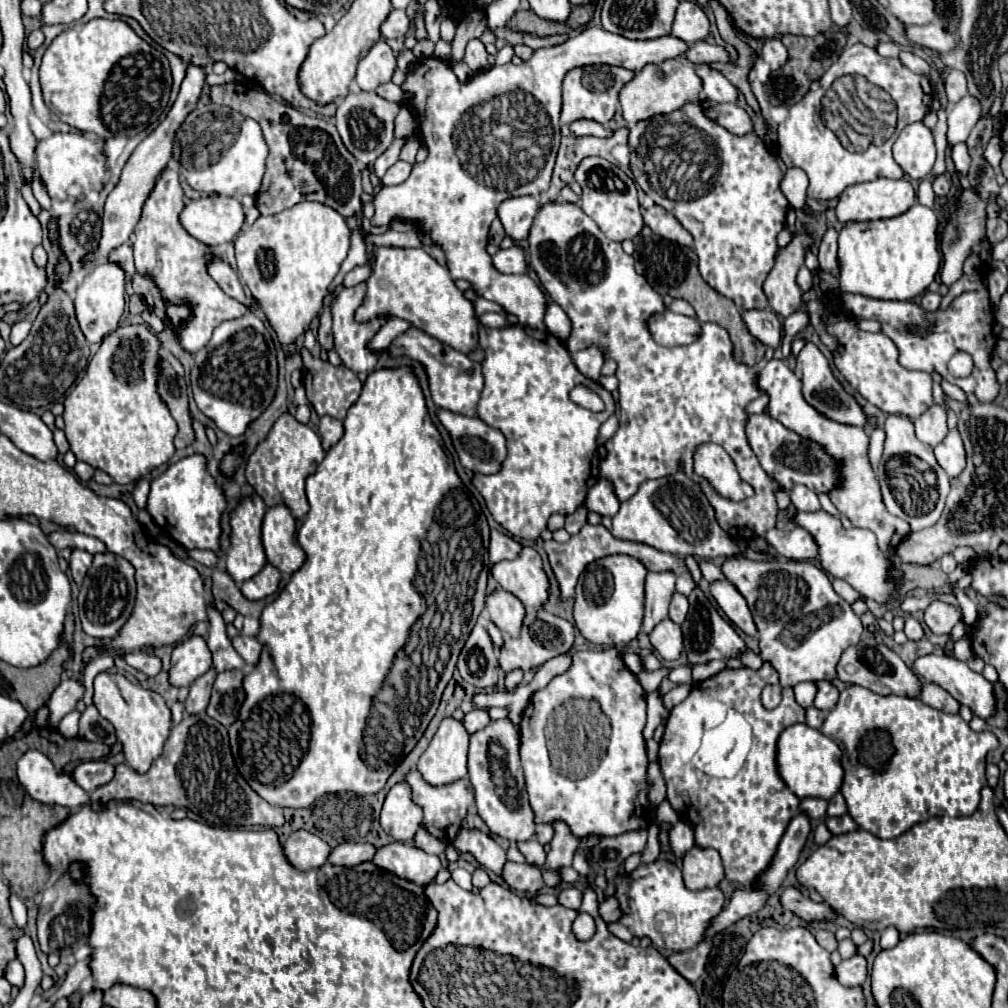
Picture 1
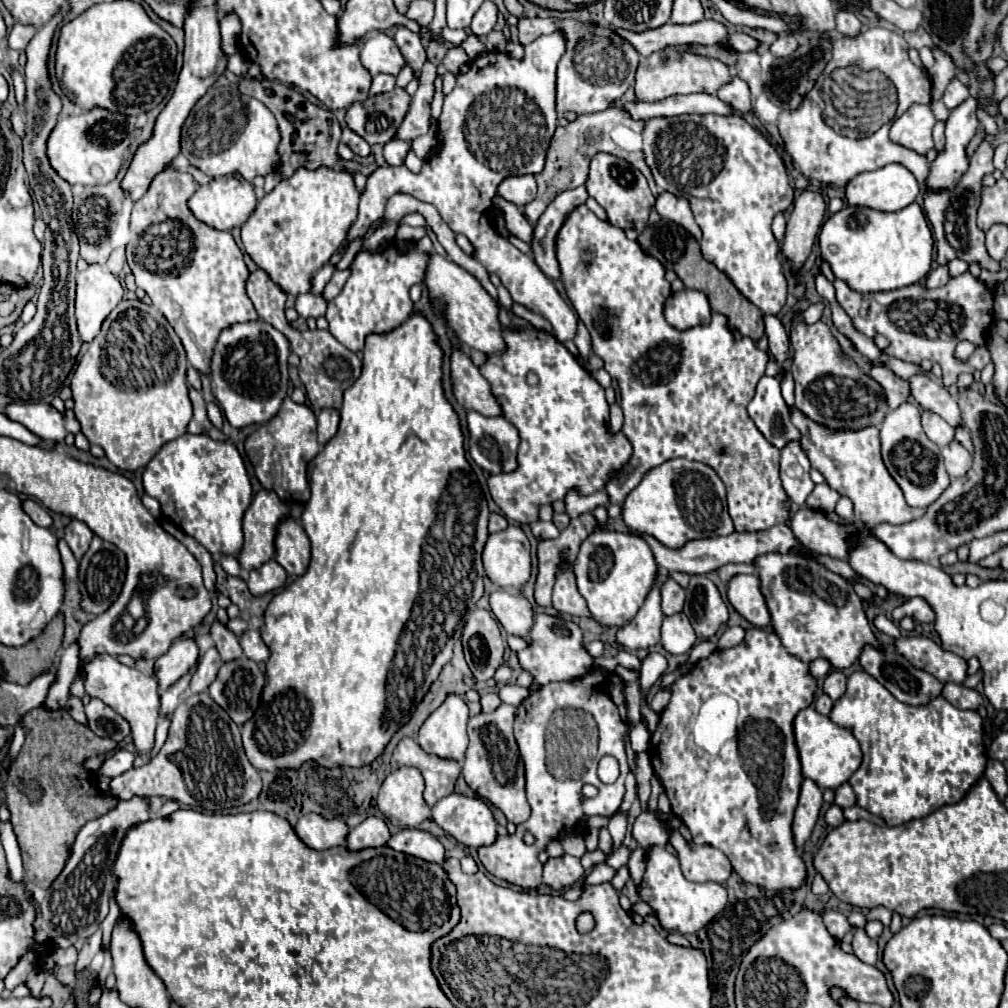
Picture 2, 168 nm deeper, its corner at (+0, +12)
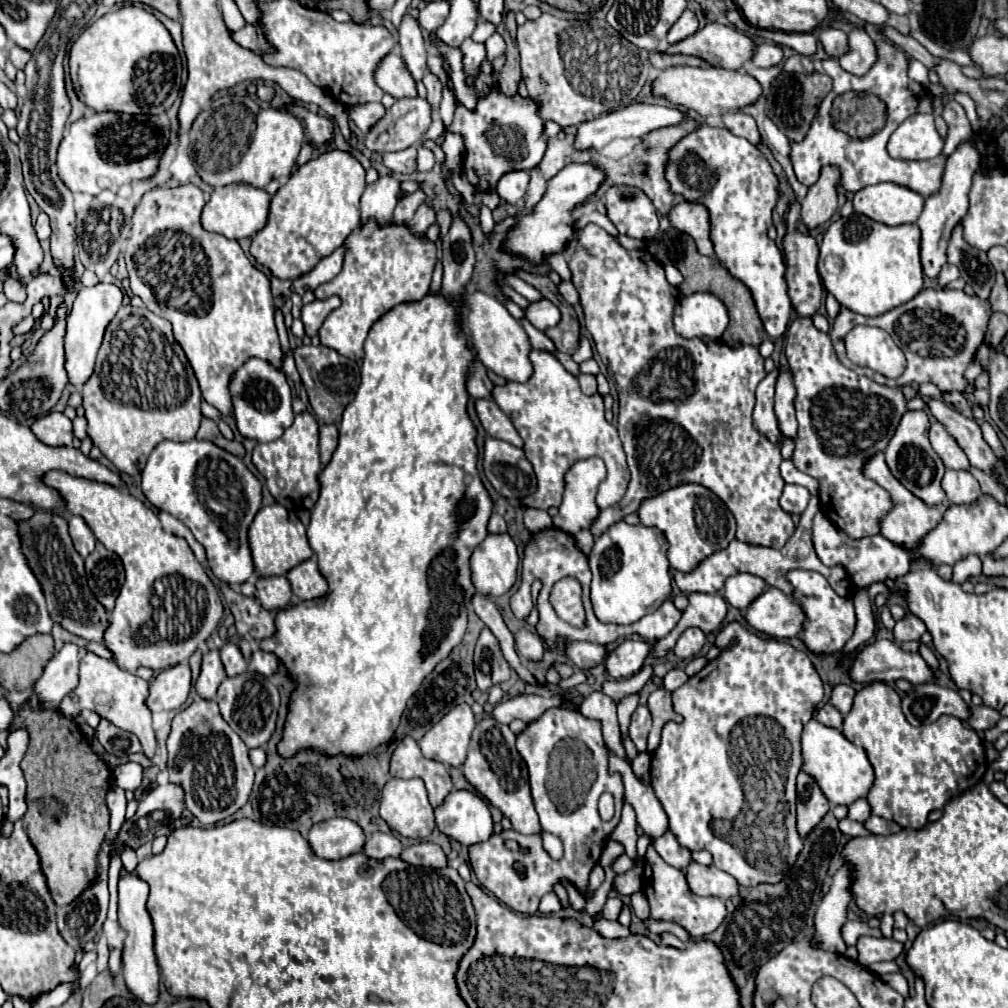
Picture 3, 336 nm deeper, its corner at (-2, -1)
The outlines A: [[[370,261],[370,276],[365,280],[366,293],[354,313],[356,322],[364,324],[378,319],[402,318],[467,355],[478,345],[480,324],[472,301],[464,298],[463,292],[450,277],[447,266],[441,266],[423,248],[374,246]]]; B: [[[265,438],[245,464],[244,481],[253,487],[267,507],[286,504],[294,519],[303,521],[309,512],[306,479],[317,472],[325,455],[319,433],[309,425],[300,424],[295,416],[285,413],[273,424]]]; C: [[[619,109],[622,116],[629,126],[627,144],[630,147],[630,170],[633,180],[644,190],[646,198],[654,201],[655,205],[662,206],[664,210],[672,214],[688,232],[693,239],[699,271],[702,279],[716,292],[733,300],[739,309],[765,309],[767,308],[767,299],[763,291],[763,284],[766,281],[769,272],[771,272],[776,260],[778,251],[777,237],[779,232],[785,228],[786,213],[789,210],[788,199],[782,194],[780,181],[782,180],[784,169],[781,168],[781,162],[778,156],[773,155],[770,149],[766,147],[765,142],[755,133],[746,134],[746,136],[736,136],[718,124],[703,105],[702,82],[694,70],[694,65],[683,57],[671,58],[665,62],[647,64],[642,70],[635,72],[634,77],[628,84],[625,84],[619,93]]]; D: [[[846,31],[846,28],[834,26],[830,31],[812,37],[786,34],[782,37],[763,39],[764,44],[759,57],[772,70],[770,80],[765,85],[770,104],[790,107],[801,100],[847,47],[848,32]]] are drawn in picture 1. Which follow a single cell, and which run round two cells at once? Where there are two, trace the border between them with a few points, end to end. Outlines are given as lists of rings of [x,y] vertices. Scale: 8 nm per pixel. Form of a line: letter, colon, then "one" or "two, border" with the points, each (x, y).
A: one
B: one
C: two, border (702, 100), (688, 100), (680, 107), (668, 113), (651, 115), (629, 126)
D: two, border (781, 37), (780, 40), (787, 52), (786, 61), (778, 69), (772, 71)

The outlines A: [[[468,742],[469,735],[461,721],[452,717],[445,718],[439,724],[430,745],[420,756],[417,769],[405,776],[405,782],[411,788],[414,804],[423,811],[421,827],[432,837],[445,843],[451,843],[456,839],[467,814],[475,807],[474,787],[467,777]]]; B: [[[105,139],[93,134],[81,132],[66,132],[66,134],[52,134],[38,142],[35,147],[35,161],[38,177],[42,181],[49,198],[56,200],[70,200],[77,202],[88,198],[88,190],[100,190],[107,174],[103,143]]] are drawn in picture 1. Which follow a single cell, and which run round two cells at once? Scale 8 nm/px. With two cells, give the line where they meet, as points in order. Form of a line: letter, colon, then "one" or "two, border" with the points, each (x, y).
A: two, border (417, 768), (421, 777), (431, 786), (445, 785), (464, 776), (466, 777)
B: one

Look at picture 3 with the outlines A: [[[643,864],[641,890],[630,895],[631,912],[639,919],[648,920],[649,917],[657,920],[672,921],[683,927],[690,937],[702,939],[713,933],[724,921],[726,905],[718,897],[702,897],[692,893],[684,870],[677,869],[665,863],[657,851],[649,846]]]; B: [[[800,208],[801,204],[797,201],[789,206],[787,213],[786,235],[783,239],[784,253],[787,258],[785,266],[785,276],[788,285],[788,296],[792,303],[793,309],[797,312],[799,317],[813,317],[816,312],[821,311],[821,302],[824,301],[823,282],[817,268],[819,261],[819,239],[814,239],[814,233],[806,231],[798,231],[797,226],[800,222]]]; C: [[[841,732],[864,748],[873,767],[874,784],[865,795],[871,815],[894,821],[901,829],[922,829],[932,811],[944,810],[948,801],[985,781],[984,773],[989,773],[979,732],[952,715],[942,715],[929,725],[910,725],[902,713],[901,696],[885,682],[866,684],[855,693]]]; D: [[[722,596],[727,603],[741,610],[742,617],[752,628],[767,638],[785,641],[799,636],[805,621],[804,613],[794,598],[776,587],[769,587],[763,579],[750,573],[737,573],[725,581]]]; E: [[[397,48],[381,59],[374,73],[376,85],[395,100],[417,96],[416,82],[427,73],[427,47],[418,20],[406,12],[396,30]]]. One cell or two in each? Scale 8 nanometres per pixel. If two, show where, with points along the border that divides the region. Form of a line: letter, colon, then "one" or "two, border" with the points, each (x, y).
A: two, border (641, 889), (648, 903), (649, 916)
B: one
C: one
D: two, border (767, 586), (754, 599), (741, 610)
E: two, border (397, 47), (405, 67), (415, 82)

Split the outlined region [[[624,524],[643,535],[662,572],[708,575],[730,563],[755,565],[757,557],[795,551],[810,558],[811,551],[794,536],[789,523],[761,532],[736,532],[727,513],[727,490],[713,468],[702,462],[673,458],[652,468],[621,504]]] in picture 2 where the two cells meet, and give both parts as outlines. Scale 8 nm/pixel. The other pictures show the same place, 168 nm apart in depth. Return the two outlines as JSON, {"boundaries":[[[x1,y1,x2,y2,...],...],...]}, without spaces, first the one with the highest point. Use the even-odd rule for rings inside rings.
{"boundaries":[[[673,458,652,468,621,504,624,524,632,532,648,535,670,549,687,542,717,538,735,532,727,513,727,490,713,468,702,462]],[[789,523,777,524,768,530,761,532,732,532,726,536,717,536,717,538,706,538,701,540,692,540,687,542,683,548,670,549,656,538,643,535,648,541,653,556,662,572,684,572,689,575,708,575,710,572,717,572,721,566,730,563,743,563,755,565,757,557,769,553,788,554,795,551,801,557,810,558,811,551,794,536]]]}

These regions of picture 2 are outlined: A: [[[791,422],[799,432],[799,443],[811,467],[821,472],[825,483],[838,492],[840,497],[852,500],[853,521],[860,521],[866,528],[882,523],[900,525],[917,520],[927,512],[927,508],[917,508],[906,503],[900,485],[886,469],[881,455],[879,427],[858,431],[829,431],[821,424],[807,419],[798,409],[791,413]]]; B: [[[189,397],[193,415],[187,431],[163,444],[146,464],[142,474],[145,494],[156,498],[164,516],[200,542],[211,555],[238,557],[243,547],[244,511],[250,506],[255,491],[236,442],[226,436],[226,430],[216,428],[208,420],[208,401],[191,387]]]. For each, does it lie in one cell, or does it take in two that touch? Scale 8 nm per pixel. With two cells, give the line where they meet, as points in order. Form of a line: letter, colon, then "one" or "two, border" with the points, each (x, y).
A: one
B: two, border (186, 431), (207, 433), (212, 438), (218, 440), (230, 440)

